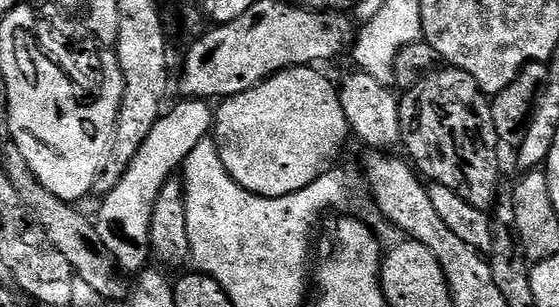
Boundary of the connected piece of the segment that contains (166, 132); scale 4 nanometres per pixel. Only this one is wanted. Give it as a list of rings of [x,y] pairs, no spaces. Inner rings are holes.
[[[181,100],[178,103],[178,106],[170,105],[162,113],[147,140],[143,140],[143,148],[139,148],[135,160],[131,160],[123,180],[119,180],[119,184],[100,199],[101,207],[95,213],[97,231],[99,236],[103,236],[103,244],[107,244],[107,252],[116,258],[118,270],[129,276],[150,265],[151,212],[155,208],[155,200],[159,200],[163,184],[176,175],[173,174],[176,170],[178,173],[184,167],[185,158],[191,156],[195,144],[210,137],[213,129],[215,110],[208,101]]]

